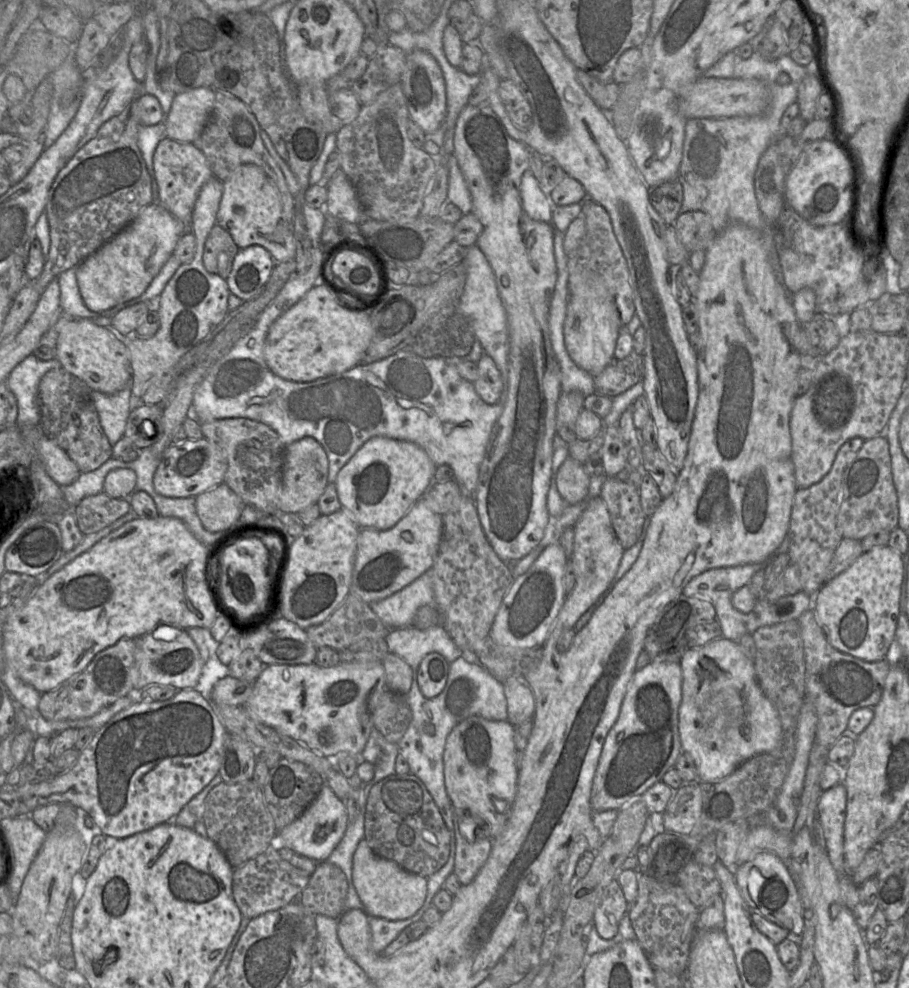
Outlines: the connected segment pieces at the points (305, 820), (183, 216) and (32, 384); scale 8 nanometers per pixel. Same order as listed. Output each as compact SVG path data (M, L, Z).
M326 784L308 808L291 824L277 834L278 844L292 849L313 861L326 861L341 841L348 826L348 814L345 802L339 799Z
M164 137L153 156L154 180L157 185L155 201L166 208L186 230L190 229L193 209L202 186L213 176L208 161L195 143L179 142Z
M33 354L20 362L5 383L15 395L18 405L16 425L34 426L40 422L38 389L42 377L50 370L62 368L57 359L43 361Z

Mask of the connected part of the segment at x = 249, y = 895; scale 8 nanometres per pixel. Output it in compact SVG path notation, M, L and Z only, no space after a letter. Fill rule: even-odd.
M271 844L258 856L234 869L233 897L242 915L253 919L293 902L307 887L309 879L310 876L303 870L282 859L277 844Z

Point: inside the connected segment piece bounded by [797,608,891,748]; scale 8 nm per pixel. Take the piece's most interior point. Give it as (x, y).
(838, 684)

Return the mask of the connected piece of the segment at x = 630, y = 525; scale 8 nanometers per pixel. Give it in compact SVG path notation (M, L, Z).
M606 477L600 498L606 504L619 543L625 550L632 547L639 540L647 518L641 507L639 489L629 481Z

